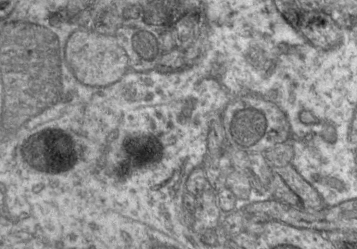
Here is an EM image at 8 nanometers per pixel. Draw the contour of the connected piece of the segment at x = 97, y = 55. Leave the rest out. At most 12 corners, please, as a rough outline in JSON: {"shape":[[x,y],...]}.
{"shape":[[83,28],[64,55],[87,86],[108,86],[130,69],[114,35]]}

